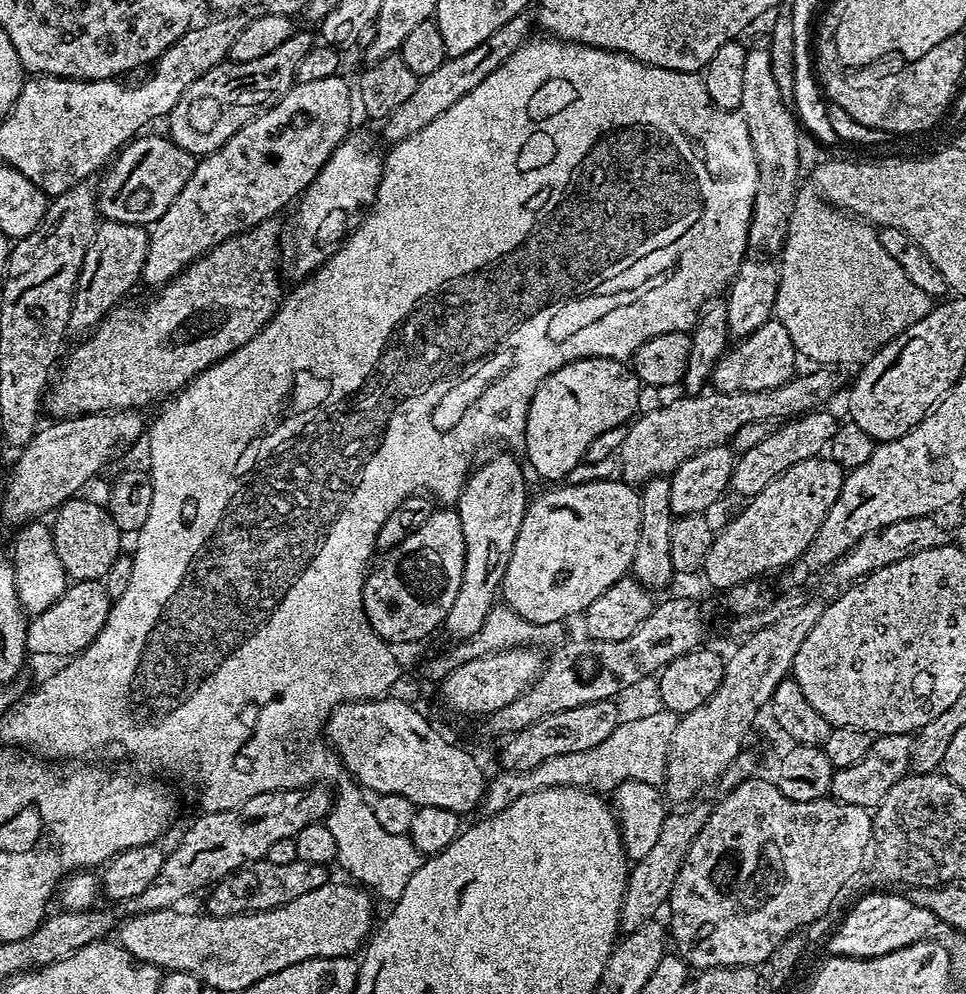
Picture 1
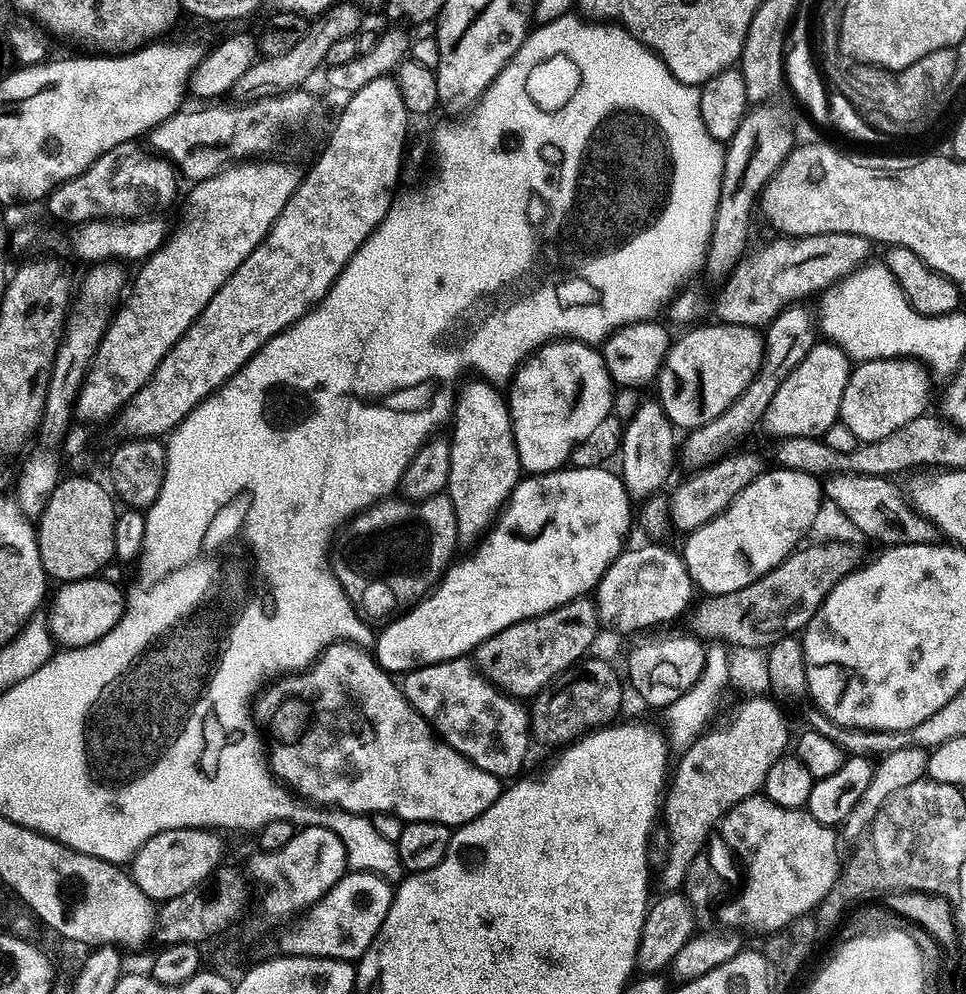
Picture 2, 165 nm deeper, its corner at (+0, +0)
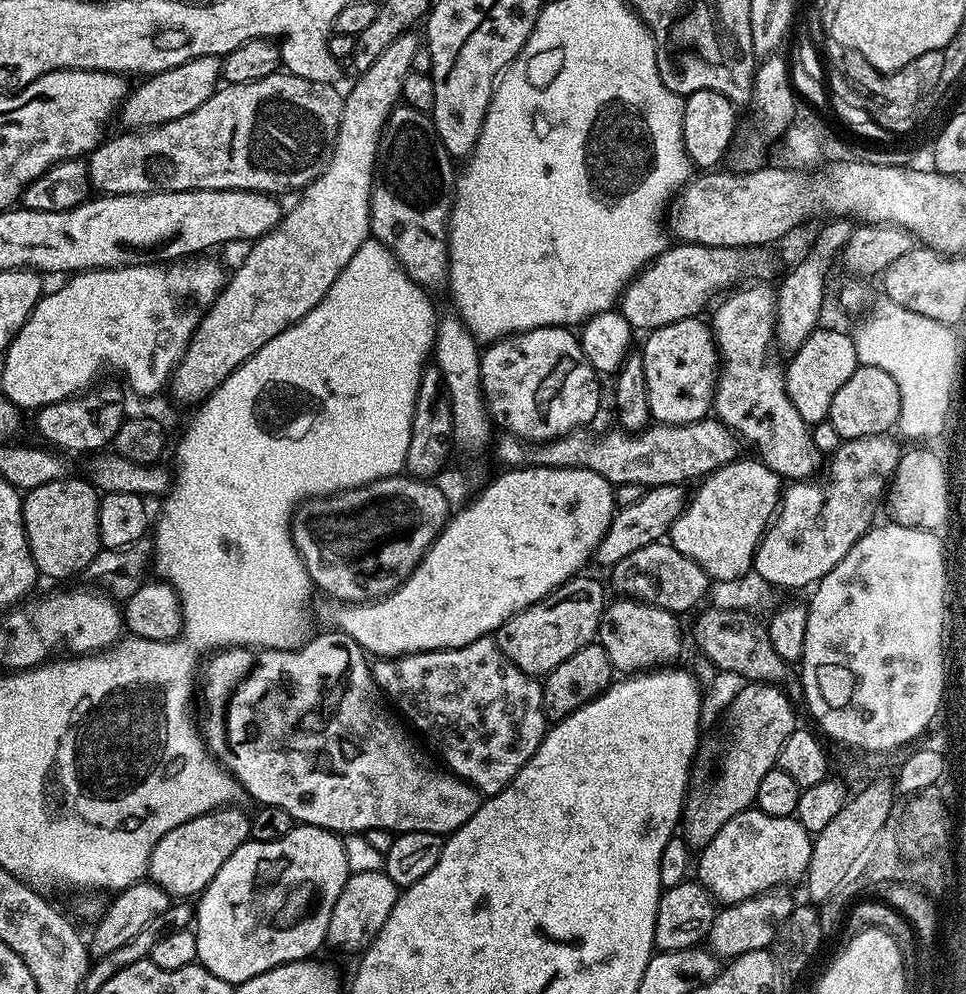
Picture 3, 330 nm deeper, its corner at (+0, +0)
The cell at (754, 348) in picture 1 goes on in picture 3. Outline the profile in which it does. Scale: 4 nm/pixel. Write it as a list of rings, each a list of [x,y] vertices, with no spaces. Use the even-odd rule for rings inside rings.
[[[693,318],[674,322],[665,328],[654,328],[647,333],[648,341],[642,347],[646,370],[646,394],[650,398],[653,421],[662,424],[690,424],[707,417],[713,411],[716,398],[716,380],[720,376],[722,361],[711,327],[703,319]]]

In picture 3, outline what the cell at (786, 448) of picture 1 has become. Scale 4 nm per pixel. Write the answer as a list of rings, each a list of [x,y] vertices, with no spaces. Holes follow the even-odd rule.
[[[667,484],[657,488],[648,488],[645,496],[637,498],[633,504],[628,504],[613,515],[610,526],[594,553],[595,563],[600,563],[606,570],[612,570],[628,555],[643,547],[650,546],[653,541],[663,541],[671,533],[672,523],[680,516],[686,503],[685,489],[679,484]]]

